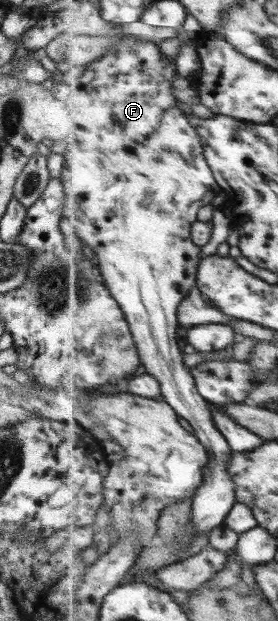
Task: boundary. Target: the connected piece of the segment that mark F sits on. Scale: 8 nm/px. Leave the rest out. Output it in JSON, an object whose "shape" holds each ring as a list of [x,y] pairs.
{"shape":[[[126,36],[125,39],[120,38],[120,40],[122,40],[122,42],[117,47],[114,47],[111,53],[105,54],[103,58],[91,62],[89,66],[83,69],[76,70],[63,59],[60,60],[57,66],[57,69],[61,73],[60,94],[66,114],[71,116],[76,114],[79,123],[77,134],[75,132],[66,133],[66,136],[54,147],[54,171],[61,181],[61,186],[63,187],[62,191],[65,195],[65,208],[61,210],[60,220],[63,225],[67,225],[68,236],[75,236],[75,233],[79,234],[80,240],[83,241],[84,246],[87,246],[90,254],[94,256],[101,267],[101,272],[103,273],[103,277],[105,277],[105,281],[107,281],[110,292],[115,297],[115,300],[119,302],[119,305],[122,306],[123,312],[126,314],[126,319],[130,323],[130,329],[134,334],[135,342],[138,345],[138,352],[146,372],[149,375],[155,376],[160,382],[162,390],[161,398],[170,403],[170,405],[178,411],[179,416],[183,417],[191,424],[194,433],[198,436],[199,440],[201,440],[203,446],[207,446],[207,450],[211,453],[211,462],[207,465],[205,482],[198,488],[198,494],[192,502],[195,526],[193,536],[204,534],[204,536],[209,538],[211,532],[214,532],[219,526],[225,524],[226,518],[230,515],[230,511],[234,509],[235,504],[239,501],[238,486],[236,486],[234,478],[231,477],[230,470],[227,469],[229,460],[231,460],[231,445],[229,445],[229,441],[227,441],[225,435],[219,431],[218,426],[215,425],[214,411],[210,408],[211,402],[202,394],[199,394],[198,383],[195,382],[194,375],[191,374],[191,368],[183,364],[182,343],[179,337],[177,337],[177,327],[180,326],[178,321],[179,309],[182,306],[182,302],[189,296],[191,288],[193,288],[198,281],[198,268],[202,260],[199,258],[199,256],[201,256],[201,247],[193,242],[192,226],[194,222],[197,222],[197,212],[199,212],[199,208],[203,208],[203,206],[207,206],[207,204],[212,204],[217,194],[219,194],[223,188],[219,186],[219,183],[214,177],[214,171],[210,163],[207,162],[202,136],[198,133],[198,129],[188,116],[179,108],[179,100],[173,96],[171,83],[175,77],[179,76],[176,63],[167,60],[166,56],[163,55],[158,48],[158,42],[141,42],[134,36]]]}

